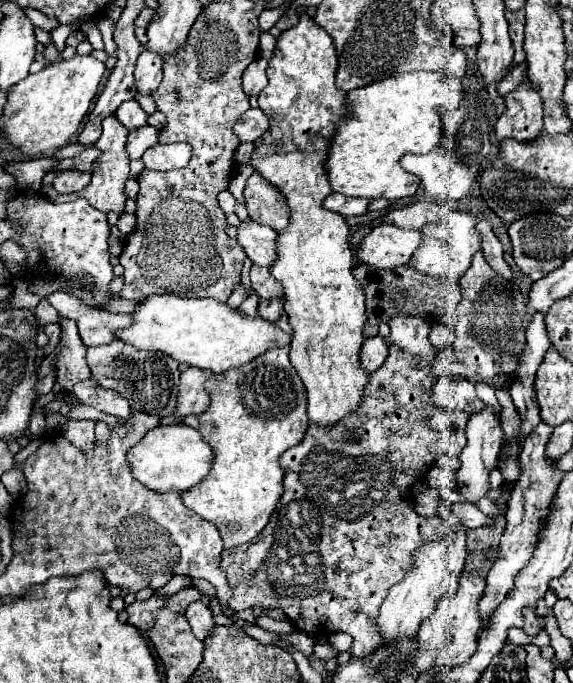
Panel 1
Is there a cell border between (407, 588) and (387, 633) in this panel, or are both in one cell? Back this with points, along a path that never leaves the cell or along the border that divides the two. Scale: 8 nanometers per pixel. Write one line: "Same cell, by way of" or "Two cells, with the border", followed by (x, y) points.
Same cell, by way of (397, 608)

